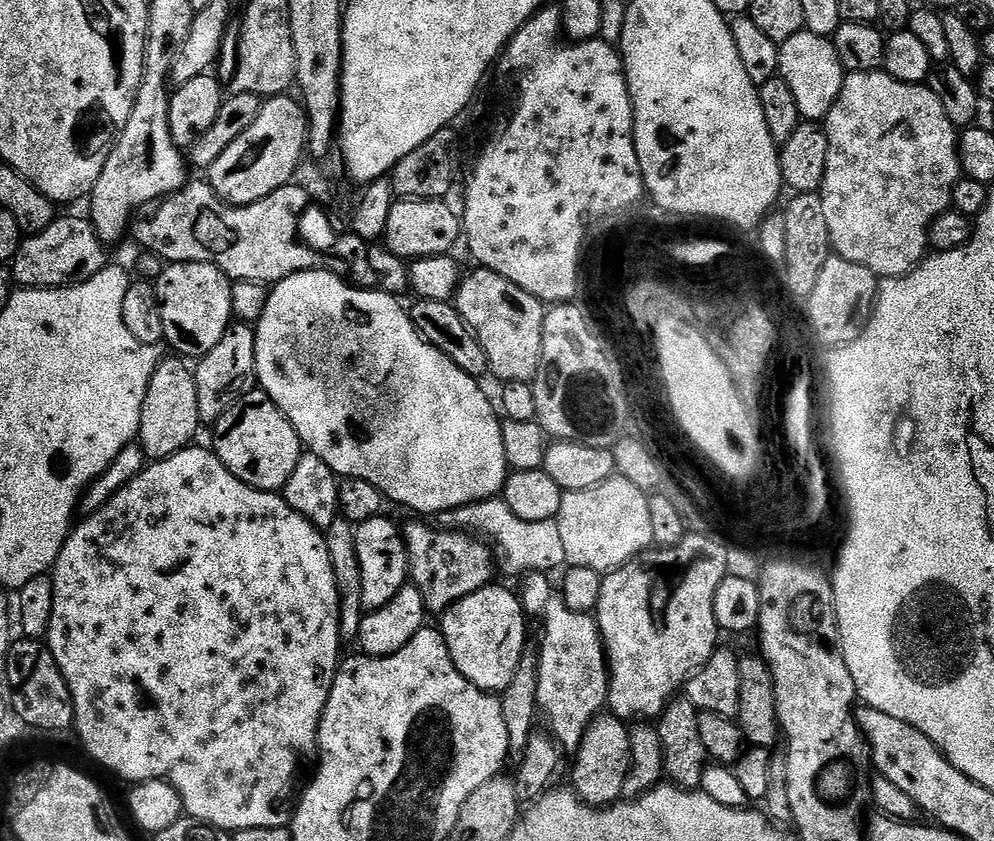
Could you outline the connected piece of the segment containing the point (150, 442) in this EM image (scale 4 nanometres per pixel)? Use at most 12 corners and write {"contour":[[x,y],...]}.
{"contour":[[161,359],[150,378],[138,437],[165,460],[202,429],[196,374]]}

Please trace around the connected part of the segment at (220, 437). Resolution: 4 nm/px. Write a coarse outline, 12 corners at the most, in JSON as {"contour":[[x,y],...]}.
{"contour":[[263,390],[216,421],[211,451],[279,493],[298,466],[294,426]]}

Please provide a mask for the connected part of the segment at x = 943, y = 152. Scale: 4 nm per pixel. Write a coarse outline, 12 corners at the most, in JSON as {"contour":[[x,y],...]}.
{"contour":[[850,72],[822,127],[832,252],[925,259],[962,175],[924,84]]}

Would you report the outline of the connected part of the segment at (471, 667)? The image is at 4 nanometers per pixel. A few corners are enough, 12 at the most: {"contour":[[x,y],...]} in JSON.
{"contour":[[483,588],[443,613],[450,658],[503,694],[526,651],[519,595]]}

